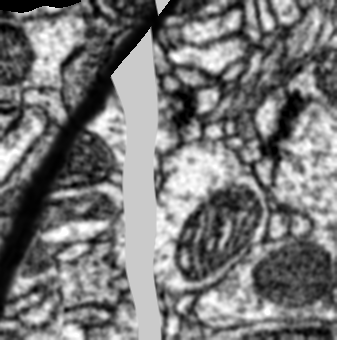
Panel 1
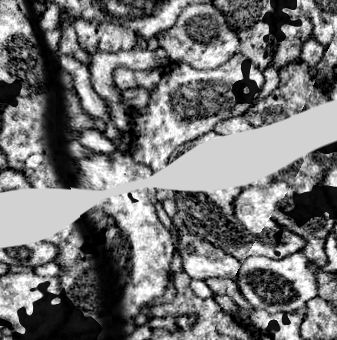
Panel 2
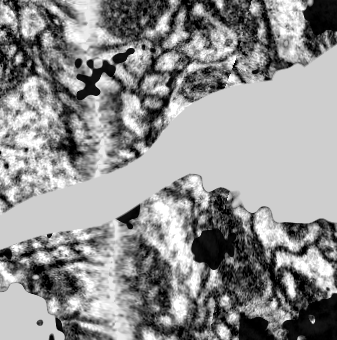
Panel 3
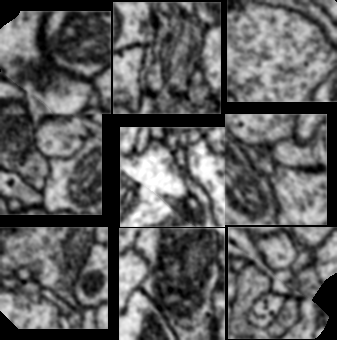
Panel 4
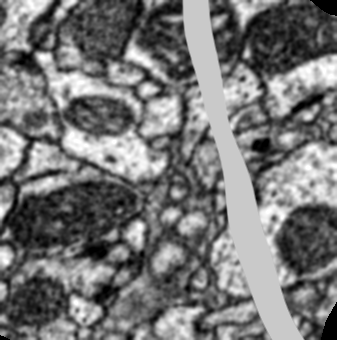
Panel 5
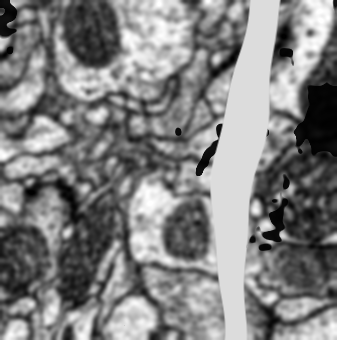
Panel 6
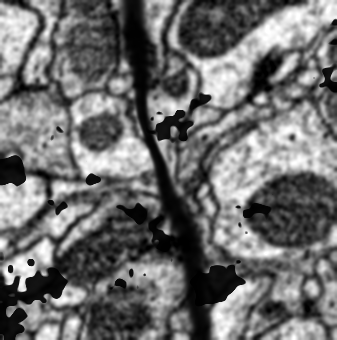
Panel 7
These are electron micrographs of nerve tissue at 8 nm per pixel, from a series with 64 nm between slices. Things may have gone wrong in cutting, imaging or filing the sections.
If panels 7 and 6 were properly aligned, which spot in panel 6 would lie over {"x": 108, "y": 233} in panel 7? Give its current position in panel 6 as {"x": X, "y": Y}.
{"x": 89, "y": 254}

